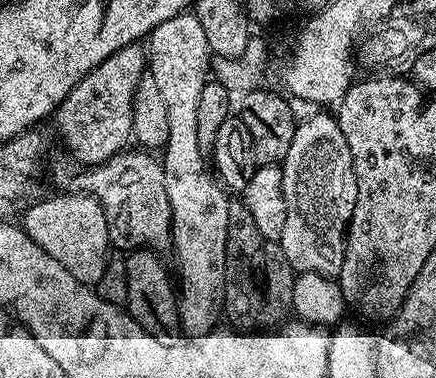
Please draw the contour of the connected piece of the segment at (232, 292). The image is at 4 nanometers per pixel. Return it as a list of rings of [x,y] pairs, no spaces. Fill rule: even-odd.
[[[231,201],[228,205],[228,249],[226,250],[226,297],[224,300],[224,315],[225,318],[230,318],[235,328],[242,333],[258,333],[263,329],[274,329],[283,322],[282,319],[287,314],[291,314],[294,302],[292,301],[292,289],[294,288],[294,280],[296,278],[296,272],[294,266],[288,261],[288,257],[284,257],[284,249],[282,248],[281,242],[273,243],[268,241],[264,237],[264,233],[260,233],[259,227],[256,225],[256,221],[252,221],[252,217],[248,213],[245,202],[242,201]]]

